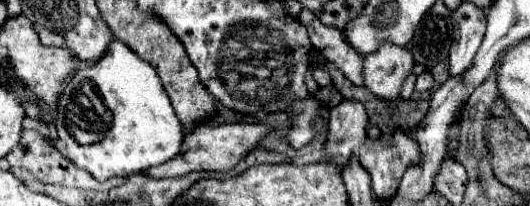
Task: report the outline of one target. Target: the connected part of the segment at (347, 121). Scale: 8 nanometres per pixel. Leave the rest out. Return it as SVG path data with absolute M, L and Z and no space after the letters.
M343 99L337 107L329 111L329 133L325 143L325 153L335 163L347 163L349 157L367 139L369 117L359 101Z

